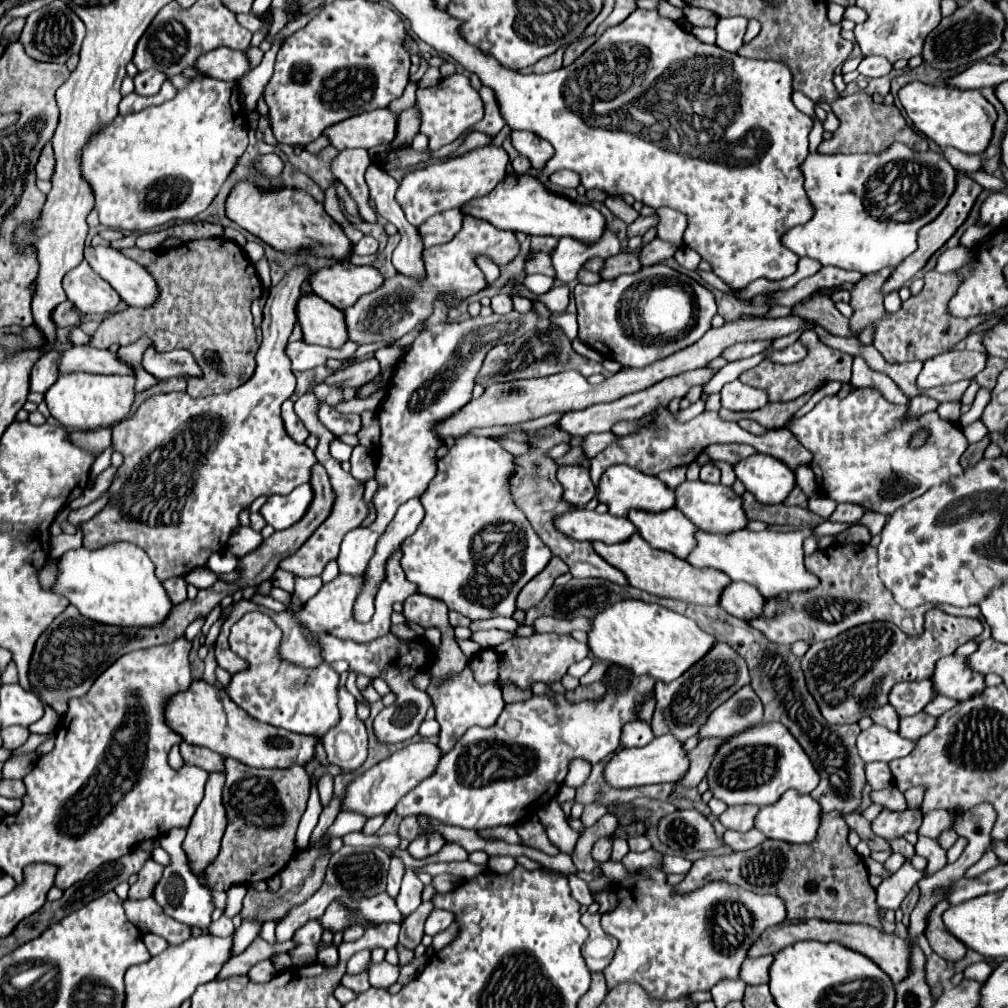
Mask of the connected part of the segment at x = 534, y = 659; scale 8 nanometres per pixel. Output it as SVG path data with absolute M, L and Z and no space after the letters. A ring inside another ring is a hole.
M533 634L533 636L513 636L505 640L503 644L495 648L485 648L481 654L473 656L469 660L469 668L473 672L473 678L479 680L479 684L511 684L521 690L531 690L535 682L561 682L561 678L567 674L567 668L575 662L581 662L589 654L589 646L583 642L577 642L569 634Z

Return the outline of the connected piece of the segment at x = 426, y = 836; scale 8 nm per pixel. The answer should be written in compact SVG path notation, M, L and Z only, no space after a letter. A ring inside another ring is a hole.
M417 814L417 822L421 828L421 834L409 844L409 854L413 858L425 858L425 856L437 854L441 850L441 846L445 844L443 834L433 828L431 820L425 814Z

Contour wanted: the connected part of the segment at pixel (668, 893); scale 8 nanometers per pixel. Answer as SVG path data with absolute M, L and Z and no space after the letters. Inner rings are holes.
M653 848L639 854L629 852L621 864L627 870L627 878L615 886L617 906L601 916L603 930L619 940L611 964L603 970L609 990L623 982L637 982L651 998L669 1002L685 998L697 990L711 990L725 978L737 980L741 964L745 962L747 952L755 940L767 928L785 920L783 900L771 894L755 894L733 884L711 882L691 892L677 892L675 886L667 882L667 872L663 870L663 854Z

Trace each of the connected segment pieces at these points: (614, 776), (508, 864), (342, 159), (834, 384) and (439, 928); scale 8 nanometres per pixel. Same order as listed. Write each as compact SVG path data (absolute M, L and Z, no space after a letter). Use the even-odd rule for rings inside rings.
M671 734L653 738L647 746L641 748L621 748L615 756L605 764L603 778L611 788L633 788L643 784L673 784L687 770L687 754L681 748L681 742Z
M493 856L488 862L488 867L499 874L510 872L515 866L516 858L512 856Z
M341 150L333 162L331 162L331 172L335 174L337 180L341 180L347 190L349 196L357 202L361 216L367 222L375 222L375 212L369 208L367 200L369 200L369 188L365 184L365 170L371 164L371 158L367 154L367 150Z
M831 380L831 382L827 382L823 388L819 388L811 398L809 398L809 402L803 406L803 408L799 408L791 418L789 418L789 422L791 420L795 420L797 416L803 416L803 414L807 414L807 410L811 410L821 398L825 398L825 396L831 396L831 394L837 394L839 390L841 390L841 386L843 386L843 382L839 382L839 380Z
M433 910L425 922L425 934L429 936L435 936L439 932L443 932L445 928L449 928L449 924L453 922L453 916L451 912L447 910Z

